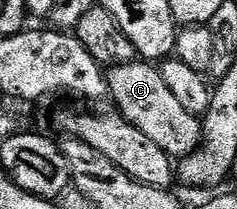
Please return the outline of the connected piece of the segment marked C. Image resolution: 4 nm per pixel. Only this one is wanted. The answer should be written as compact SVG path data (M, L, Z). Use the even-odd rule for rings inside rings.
M136 59L126 65L114 65L108 70L107 80L109 97L117 104L116 112L135 127L139 127L139 131L143 131L147 139L155 142L155 147L159 147L174 159L187 157L201 148L202 118L180 105L179 99L175 99L171 87L167 87L156 64Z

